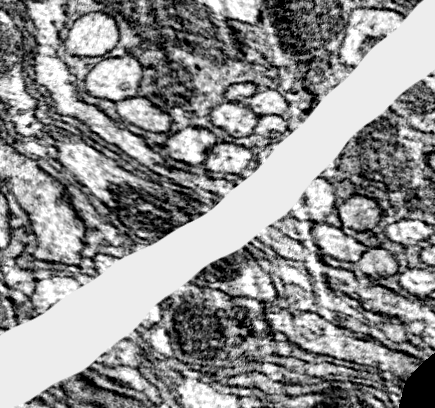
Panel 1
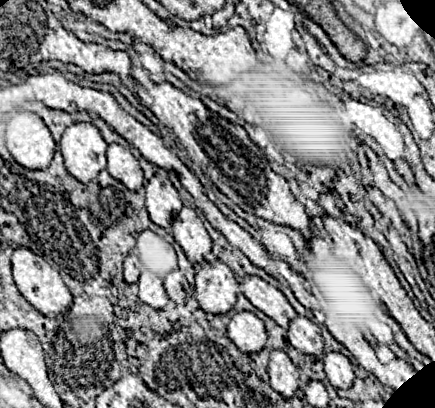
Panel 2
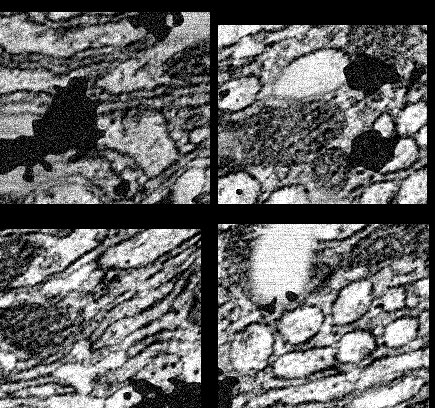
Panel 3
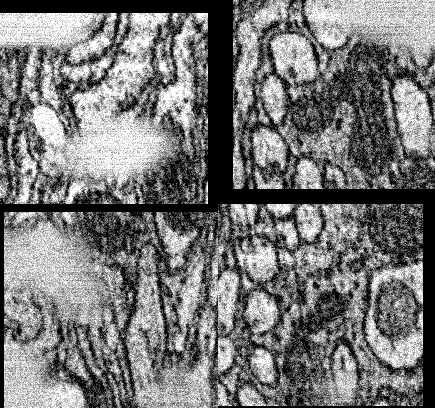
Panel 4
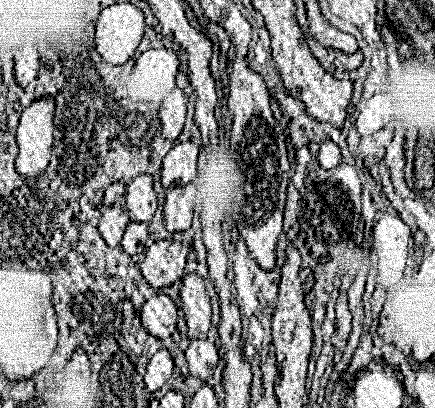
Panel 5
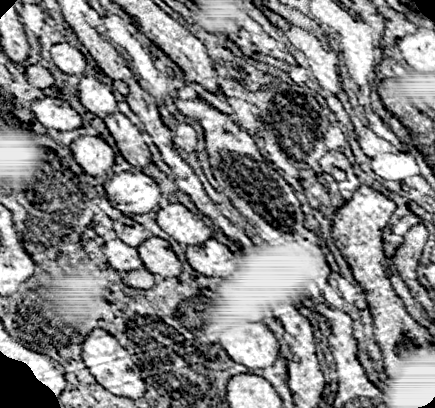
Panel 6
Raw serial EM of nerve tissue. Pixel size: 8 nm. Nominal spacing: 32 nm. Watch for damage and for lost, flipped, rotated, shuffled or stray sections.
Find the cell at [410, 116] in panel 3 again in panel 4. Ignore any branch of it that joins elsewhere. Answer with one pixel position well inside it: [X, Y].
[309, 217]

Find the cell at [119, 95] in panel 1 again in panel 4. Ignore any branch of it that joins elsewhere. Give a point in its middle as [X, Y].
[294, 58]

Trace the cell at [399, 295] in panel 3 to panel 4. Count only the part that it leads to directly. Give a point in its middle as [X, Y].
[252, 400]

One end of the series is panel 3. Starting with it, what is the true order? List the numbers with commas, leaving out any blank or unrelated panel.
3, 6, 2, 1, 5, 4

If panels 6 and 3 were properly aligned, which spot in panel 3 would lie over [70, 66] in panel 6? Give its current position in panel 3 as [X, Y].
[390, 333]

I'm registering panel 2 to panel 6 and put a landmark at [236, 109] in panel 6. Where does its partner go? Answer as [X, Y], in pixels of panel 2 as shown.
[313, 199]

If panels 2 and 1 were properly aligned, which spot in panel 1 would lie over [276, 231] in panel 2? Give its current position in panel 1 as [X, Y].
[277, 272]

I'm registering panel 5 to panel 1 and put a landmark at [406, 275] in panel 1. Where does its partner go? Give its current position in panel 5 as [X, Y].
[200, 393]

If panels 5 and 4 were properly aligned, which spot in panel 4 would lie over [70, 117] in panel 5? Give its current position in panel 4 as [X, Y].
[379, 102]

